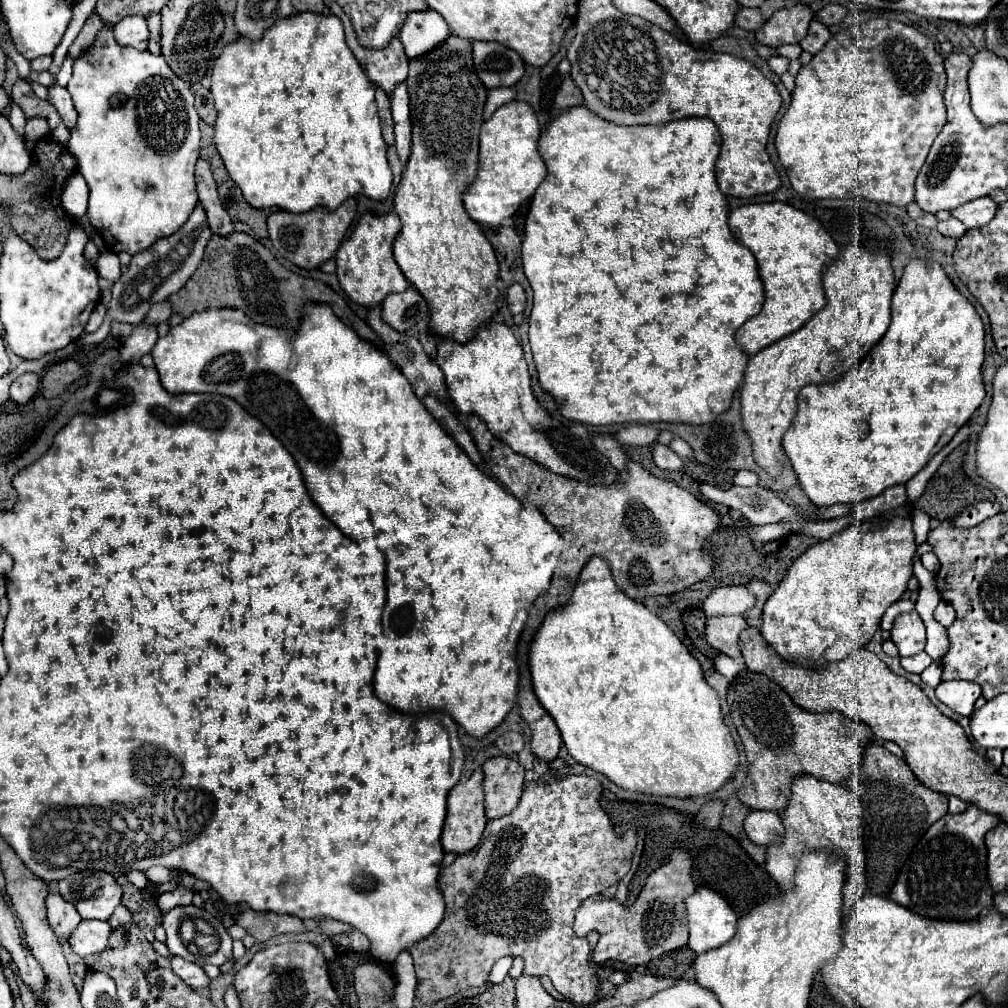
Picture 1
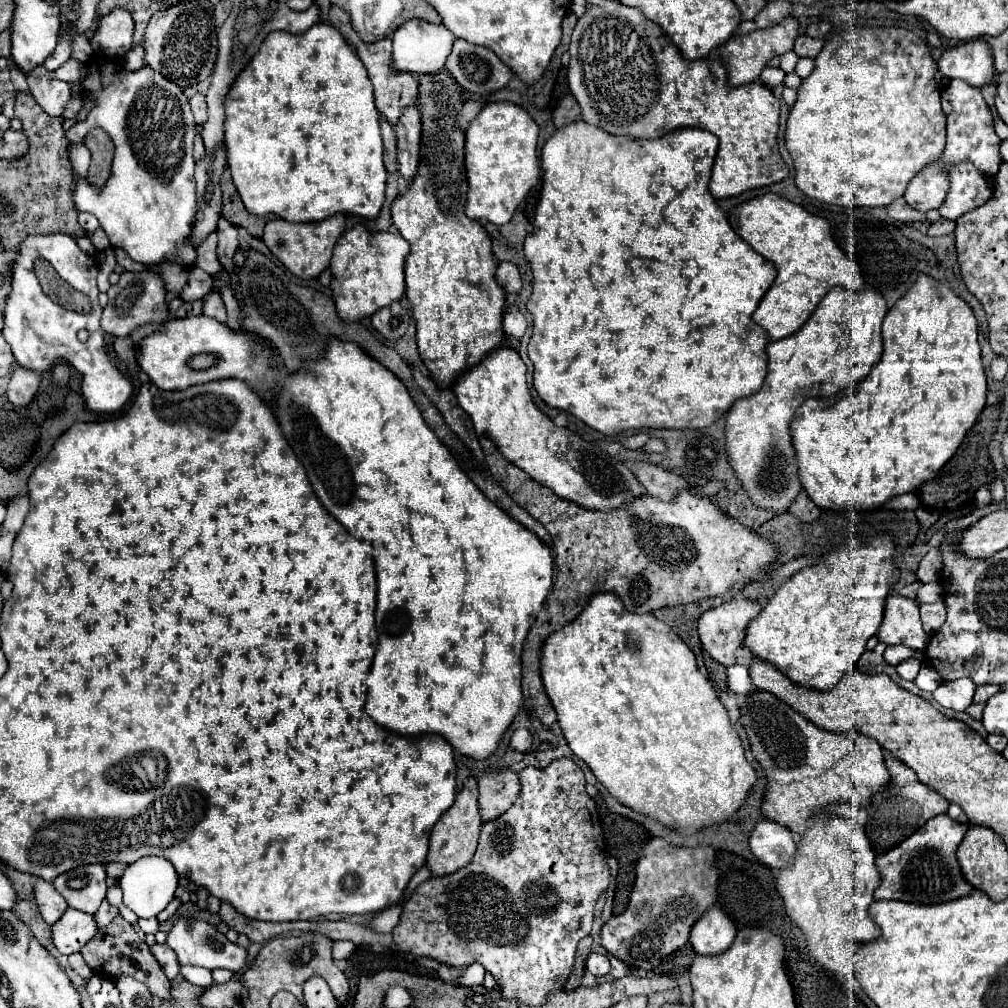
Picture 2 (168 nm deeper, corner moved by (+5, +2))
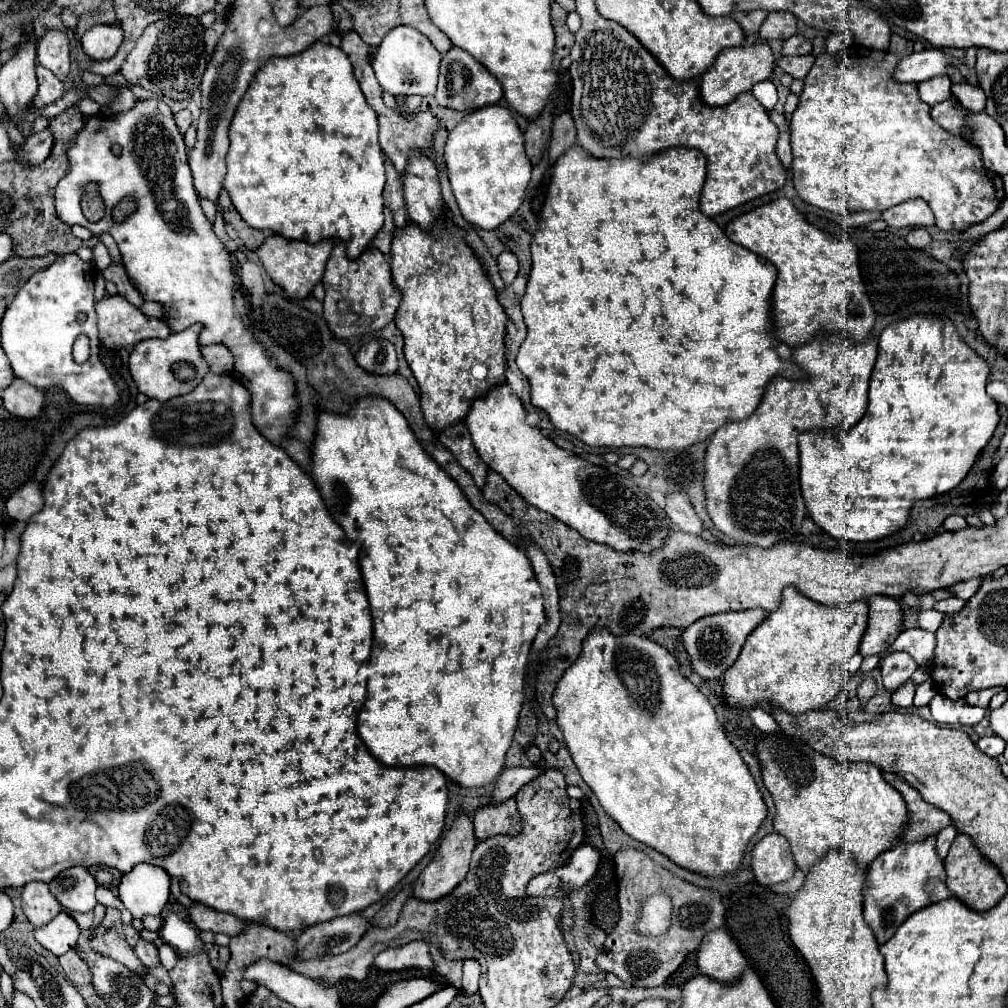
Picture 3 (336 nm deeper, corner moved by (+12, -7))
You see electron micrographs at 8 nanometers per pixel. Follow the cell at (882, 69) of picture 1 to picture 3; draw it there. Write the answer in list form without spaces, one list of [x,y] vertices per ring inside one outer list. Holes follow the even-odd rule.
[[[850,48],[848,52],[842,54],[820,54],[812,66],[812,70],[808,72],[806,80],[804,80],[804,92],[800,94],[800,102],[792,114],[792,122],[790,122],[790,146],[792,146],[792,180],[794,180],[794,188],[800,194],[800,198],[812,206],[818,206],[822,210],[846,217],[852,212],[860,212],[860,210],[878,210],[884,212],[904,200],[912,200],[912,198],[922,198],[928,202],[928,206],[932,208],[934,214],[934,226],[938,226],[940,230],[958,230],[964,232],[968,230],[972,224],[980,224],[984,222],[988,216],[992,216],[1000,202],[1004,200],[1004,184],[1002,178],[998,174],[992,174],[992,170],[988,170],[980,158],[980,150],[968,146],[968,142],[964,142],[960,136],[950,136],[948,132],[944,132],[936,122],[932,122],[930,116],[930,106],[926,102],[922,102],[918,98],[918,90],[916,84],[898,84],[892,80],[892,72],[898,64],[900,56],[892,54],[892,52],[878,52],[878,50],[864,50],[864,48]]]

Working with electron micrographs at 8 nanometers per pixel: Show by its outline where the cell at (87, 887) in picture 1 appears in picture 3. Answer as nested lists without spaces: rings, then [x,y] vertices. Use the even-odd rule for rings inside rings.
[[[82,866],[68,868],[50,882],[50,890],[58,898],[58,902],[66,910],[76,912],[90,912],[96,906],[96,886],[98,884],[94,876]]]

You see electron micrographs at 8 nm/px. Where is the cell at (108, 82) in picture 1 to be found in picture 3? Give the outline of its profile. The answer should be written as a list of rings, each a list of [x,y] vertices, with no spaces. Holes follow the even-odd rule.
[[[138,100],[138,104],[130,112],[118,114],[112,120],[102,116],[88,118],[84,128],[76,134],[68,150],[68,160],[70,160],[70,170],[56,186],[56,212],[60,220],[64,220],[70,226],[74,224],[86,226],[94,236],[100,236],[102,232],[110,232],[120,248],[122,262],[128,270],[132,284],[136,286],[136,290],[142,294],[144,300],[160,302],[160,306],[164,308],[160,320],[166,322],[172,332],[180,332],[192,324],[202,324],[202,332],[198,338],[200,346],[224,344],[232,352],[234,368],[230,376],[234,376],[250,392],[252,424],[262,432],[262,436],[268,442],[272,442],[274,446],[282,446],[282,436],[290,428],[294,428],[296,416],[300,412],[300,402],[296,400],[296,384],[290,372],[284,372],[276,364],[276,360],[270,358],[268,348],[256,342],[256,338],[252,338],[250,334],[252,322],[256,322],[256,326],[262,326],[260,324],[262,316],[258,316],[254,306],[246,302],[244,288],[240,288],[242,284],[238,282],[238,274],[232,270],[230,252],[222,244],[222,240],[214,234],[212,222],[206,218],[206,214],[200,208],[198,194],[192,186],[184,138],[176,128],[170,108],[158,100]],[[88,184],[96,184],[98,194],[106,206],[104,218],[96,224],[88,222],[80,210],[80,194]],[[126,196],[136,198],[138,208],[124,222],[114,222],[112,208]]]

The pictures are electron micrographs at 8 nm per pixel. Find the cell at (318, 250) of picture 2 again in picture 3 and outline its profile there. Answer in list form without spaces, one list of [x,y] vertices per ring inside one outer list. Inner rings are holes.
[[[270,236],[264,240],[256,254],[274,284],[278,284],[290,298],[304,300],[312,292],[312,288],[322,280],[324,266],[330,258],[332,246],[332,240],[326,240],[322,244],[306,244],[298,240],[286,240],[282,236]]]

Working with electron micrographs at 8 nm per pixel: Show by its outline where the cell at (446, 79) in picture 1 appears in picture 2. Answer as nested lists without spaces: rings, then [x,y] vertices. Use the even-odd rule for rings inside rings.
[[[447,71],[417,75],[419,81],[419,111],[423,117],[421,129],[421,161],[415,177],[409,181],[405,193],[395,197],[391,205],[391,219],[397,231],[409,241],[411,251],[407,255],[405,265],[405,283],[407,283],[407,299],[417,321],[417,345],[419,355],[433,379],[449,387],[451,381],[471,365],[477,365],[485,353],[493,351],[501,345],[503,339],[503,307],[505,293],[495,283],[497,261],[493,259],[491,239],[479,221],[469,219],[465,215],[465,199],[467,199],[467,171],[465,171],[465,129],[457,127],[459,113],[465,105],[463,87],[451,77]]]

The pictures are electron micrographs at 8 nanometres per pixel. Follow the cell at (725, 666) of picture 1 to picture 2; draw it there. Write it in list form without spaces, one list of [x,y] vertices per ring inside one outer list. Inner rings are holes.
[[[731,665],[731,667],[727,667],[727,685],[735,693],[741,693],[741,695],[749,693],[753,689],[753,683],[749,679],[747,667],[745,665]]]

